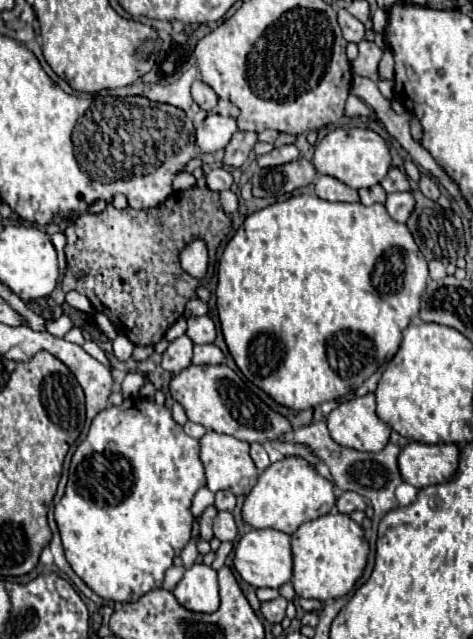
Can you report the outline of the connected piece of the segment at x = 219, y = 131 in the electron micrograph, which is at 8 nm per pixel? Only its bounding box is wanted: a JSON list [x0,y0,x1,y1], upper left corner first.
[196,113,236,153]

